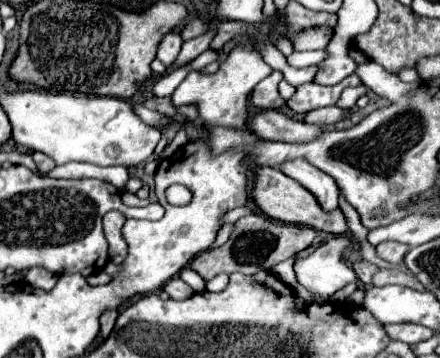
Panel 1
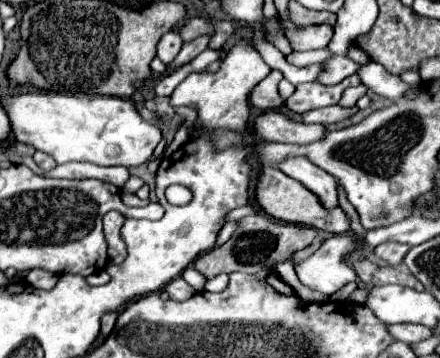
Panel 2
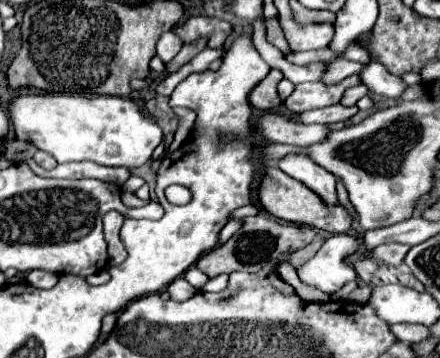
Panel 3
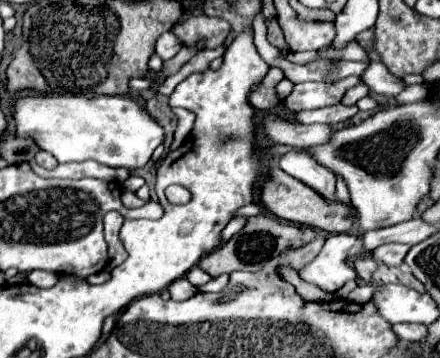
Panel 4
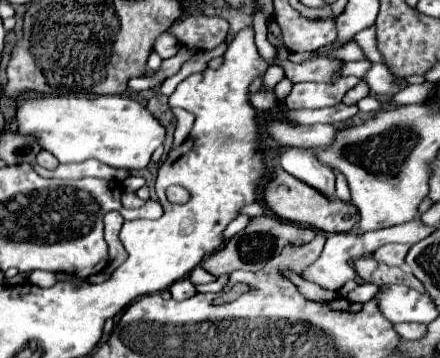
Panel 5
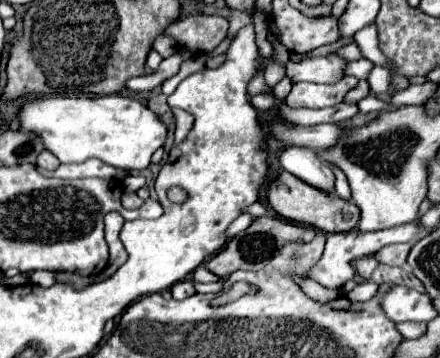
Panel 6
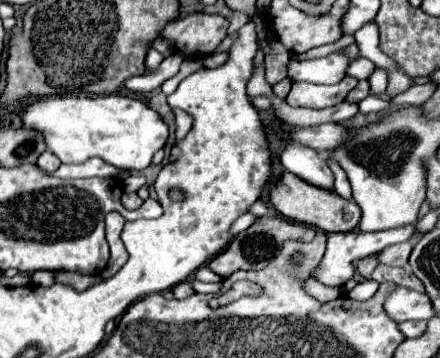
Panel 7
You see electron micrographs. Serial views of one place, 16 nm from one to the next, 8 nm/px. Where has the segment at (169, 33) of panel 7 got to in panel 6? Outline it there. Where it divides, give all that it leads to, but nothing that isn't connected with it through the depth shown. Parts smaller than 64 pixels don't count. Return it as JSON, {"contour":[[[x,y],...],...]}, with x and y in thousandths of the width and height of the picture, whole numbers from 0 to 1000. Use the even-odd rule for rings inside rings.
{"contour":[[[441,39],[391,61],[377,78],[377,95],[395,101],[409,134],[423,128],[436,145],[477,145],[514,106],[518,56],[500,45]]]}

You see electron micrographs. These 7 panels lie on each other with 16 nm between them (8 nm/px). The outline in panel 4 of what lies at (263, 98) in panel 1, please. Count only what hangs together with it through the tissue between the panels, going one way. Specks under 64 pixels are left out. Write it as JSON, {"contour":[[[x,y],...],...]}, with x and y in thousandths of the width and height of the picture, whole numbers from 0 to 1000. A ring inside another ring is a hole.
{"contour":[[[614,187],[609,207],[600,212],[600,223],[591,229],[591,240],[568,263],[568,291],[586,307],[627,302],[641,285],[627,263],[627,240],[643,218],[645,207],[639,193]]]}

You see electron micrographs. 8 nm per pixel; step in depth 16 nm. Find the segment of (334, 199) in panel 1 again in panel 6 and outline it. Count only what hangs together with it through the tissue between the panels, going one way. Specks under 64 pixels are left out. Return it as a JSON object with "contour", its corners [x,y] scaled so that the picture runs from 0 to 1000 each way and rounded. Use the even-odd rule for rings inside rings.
{"contour":[[[655,408],[636,430],[636,464],[668,486],[673,497],[691,503],[695,514],[709,514],[714,525],[727,525],[732,536],[759,542],[759,480],[755,469],[732,453],[718,425],[705,413],[682,413],[682,408]]]}

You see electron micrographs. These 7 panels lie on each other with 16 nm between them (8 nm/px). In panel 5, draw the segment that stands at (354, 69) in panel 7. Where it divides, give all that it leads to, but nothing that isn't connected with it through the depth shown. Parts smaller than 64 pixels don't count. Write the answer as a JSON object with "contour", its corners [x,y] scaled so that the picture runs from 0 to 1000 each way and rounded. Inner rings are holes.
{"contour":[[[839,168],[820,170],[798,170],[798,173],[777,173],[764,212],[768,218],[782,218],[782,212],[809,212],[809,218],[823,218],[827,201],[839,196],[843,173]]]}

